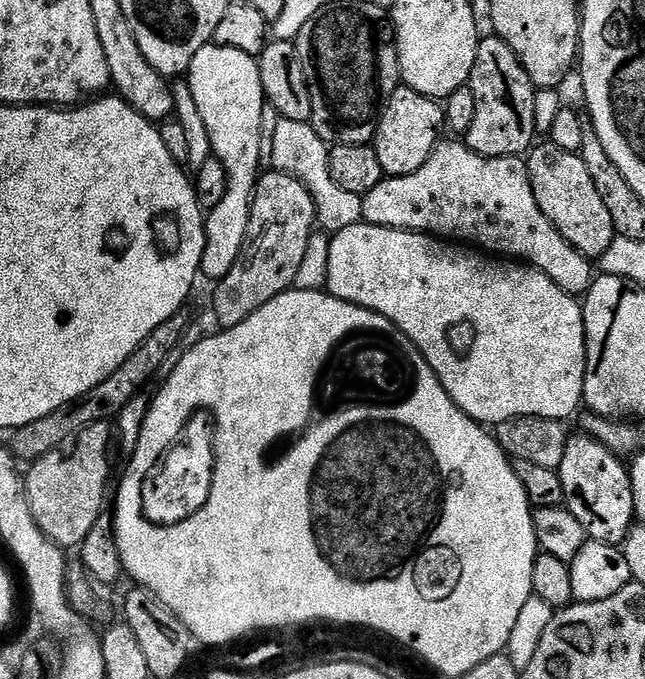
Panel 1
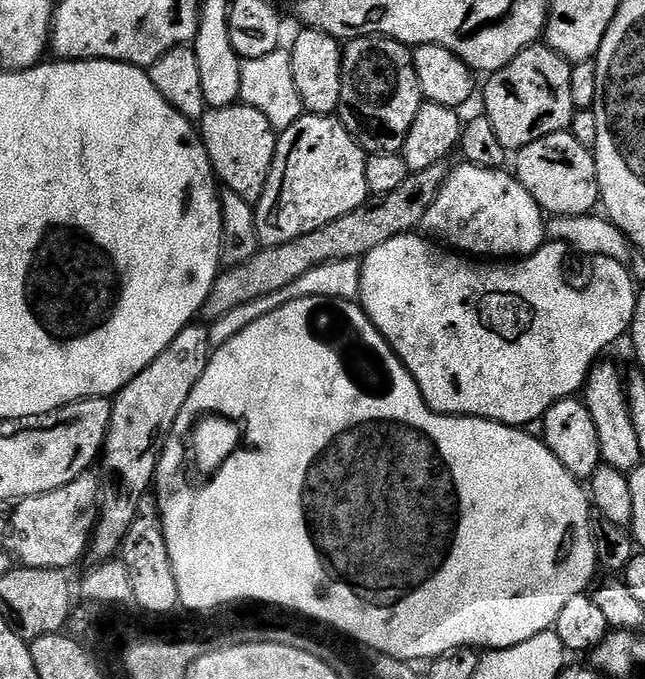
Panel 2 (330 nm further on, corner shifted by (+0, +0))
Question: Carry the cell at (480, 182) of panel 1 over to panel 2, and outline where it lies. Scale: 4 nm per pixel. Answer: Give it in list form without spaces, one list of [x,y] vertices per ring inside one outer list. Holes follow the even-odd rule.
[[[463,162],[457,164],[457,168],[453,167],[449,171],[446,182],[438,190],[438,196],[434,198],[434,202],[426,210],[422,223],[423,235],[439,242],[441,245],[447,246],[449,249],[455,250],[457,253],[467,254],[472,258],[523,258],[534,255],[546,242],[546,213],[544,209],[538,206],[538,202],[534,202],[530,190],[526,190],[526,186],[519,184],[511,171],[498,168],[483,168],[482,166],[474,166]]]

